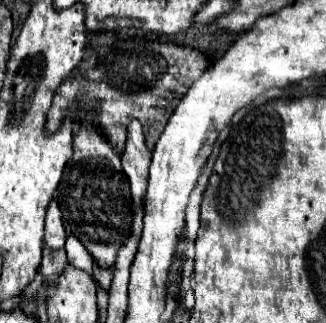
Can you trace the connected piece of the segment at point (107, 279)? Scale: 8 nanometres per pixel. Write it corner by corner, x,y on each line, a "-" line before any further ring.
94,260
94,278
102,290
108,290
112,282
112,272
104,272
102,268
96,268
96,260

